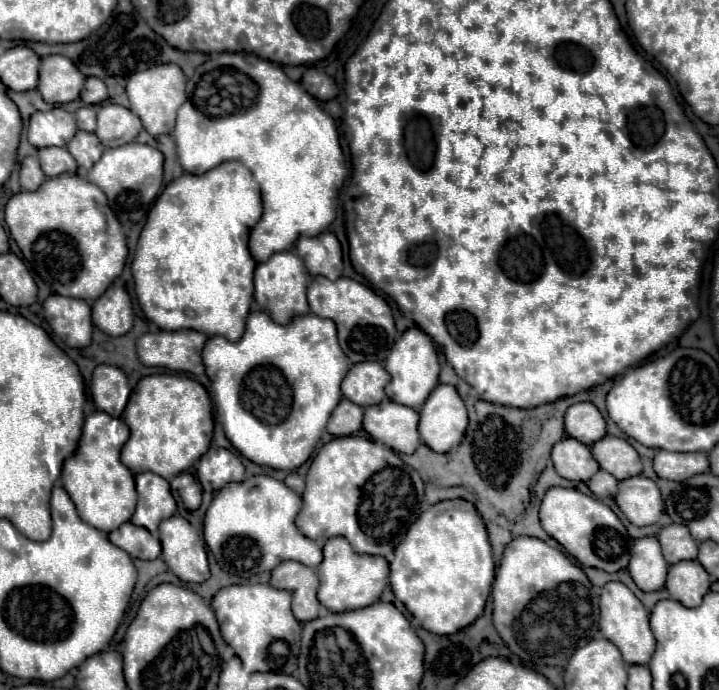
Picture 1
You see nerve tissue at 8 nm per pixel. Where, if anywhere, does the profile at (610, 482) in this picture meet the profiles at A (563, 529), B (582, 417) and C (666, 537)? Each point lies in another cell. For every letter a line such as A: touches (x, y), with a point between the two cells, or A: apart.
A: touches (598, 498)
B: apart
C: apart

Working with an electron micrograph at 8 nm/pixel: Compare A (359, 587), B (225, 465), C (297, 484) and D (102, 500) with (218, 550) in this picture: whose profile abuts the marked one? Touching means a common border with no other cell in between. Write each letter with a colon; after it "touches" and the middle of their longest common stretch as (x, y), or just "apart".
A: touches (322, 555)
B: touches (229, 482)
C: touches (291, 488)
D: apart

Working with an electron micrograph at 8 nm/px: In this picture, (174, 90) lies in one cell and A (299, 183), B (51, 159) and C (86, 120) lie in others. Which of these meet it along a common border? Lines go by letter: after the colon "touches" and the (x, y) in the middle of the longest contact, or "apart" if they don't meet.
A: touches (176, 115)
B: apart
C: apart

